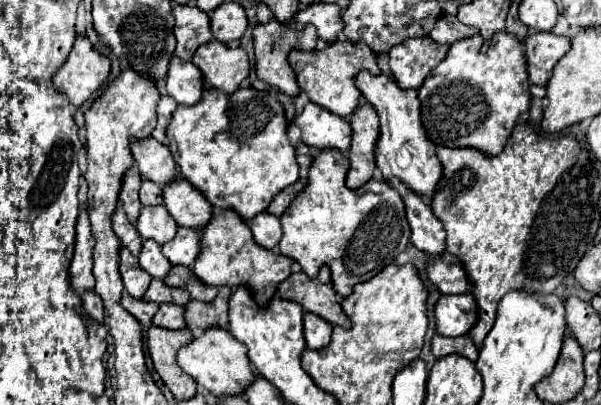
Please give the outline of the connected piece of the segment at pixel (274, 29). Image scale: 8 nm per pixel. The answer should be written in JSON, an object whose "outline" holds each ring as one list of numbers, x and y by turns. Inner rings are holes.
{"outline":[[276,19,268,21,266,25,256,25,254,31,254,61,256,61,256,75,260,81,272,85,272,87,278,87,282,93,294,97,300,93,300,87,296,85,296,75,292,71,292,67,288,65,288,53,292,47,296,49,302,49,302,51,312,51,316,49,316,39,318,35,314,33,314,27,312,25,306,25,302,31,298,29,292,29]]}

